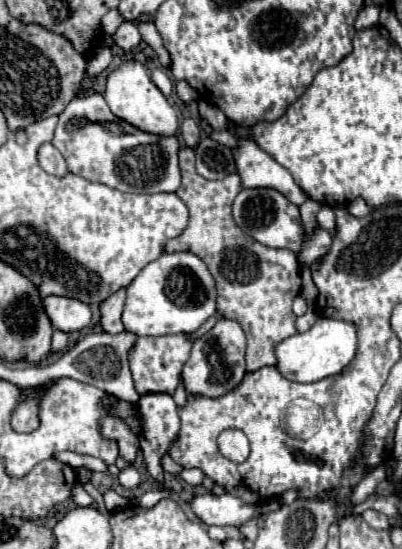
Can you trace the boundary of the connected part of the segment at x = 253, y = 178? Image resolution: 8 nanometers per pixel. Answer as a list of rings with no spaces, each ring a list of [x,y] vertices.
[[[239,139],[239,147],[233,153],[235,153],[235,163],[237,163],[237,173],[245,189],[269,187],[269,189],[277,189],[279,193],[283,193],[295,205],[305,203],[307,195],[293,181],[291,173],[283,169],[263,149],[259,149],[253,141]]]

